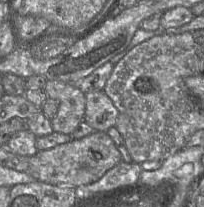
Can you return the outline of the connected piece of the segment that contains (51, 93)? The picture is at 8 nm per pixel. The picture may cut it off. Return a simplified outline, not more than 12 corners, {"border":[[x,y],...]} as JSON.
{"border":[[47,80],[59,100],[54,132],[72,134],[84,120],[86,98],[77,86]]}

